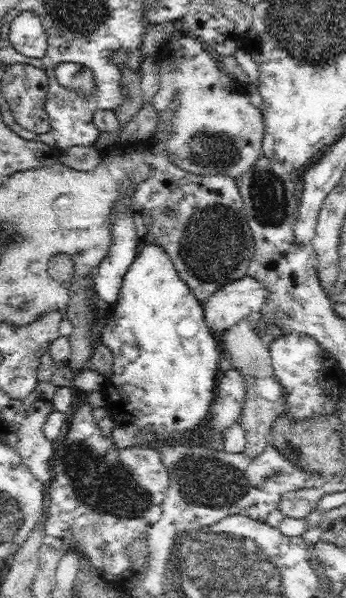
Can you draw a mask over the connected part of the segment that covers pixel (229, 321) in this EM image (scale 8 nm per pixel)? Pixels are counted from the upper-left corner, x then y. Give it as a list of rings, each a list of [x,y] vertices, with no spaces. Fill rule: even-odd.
[[[242,278],[223,286],[203,302],[204,316],[212,331],[232,328],[242,318],[252,318],[265,311],[266,287],[255,278]]]

